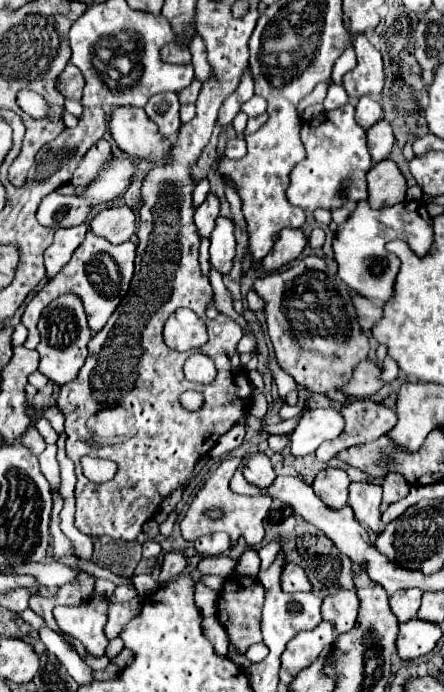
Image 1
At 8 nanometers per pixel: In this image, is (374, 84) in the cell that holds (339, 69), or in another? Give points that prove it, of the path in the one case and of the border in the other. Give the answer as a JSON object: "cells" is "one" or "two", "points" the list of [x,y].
{"cells":"two","points":[[342,85],[343,75],[351,71],[351,69],[354,69],[354,66],[356,66],[356,53],[354,47],[351,45]]}

